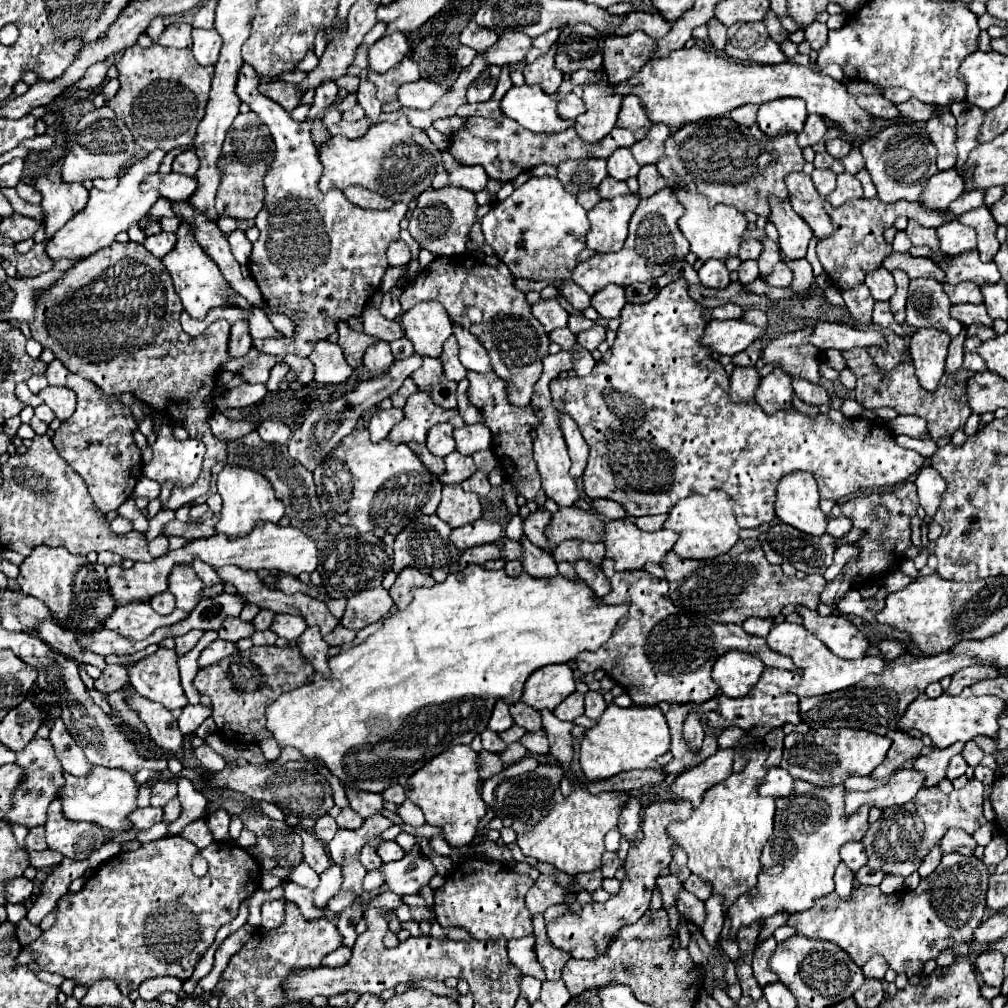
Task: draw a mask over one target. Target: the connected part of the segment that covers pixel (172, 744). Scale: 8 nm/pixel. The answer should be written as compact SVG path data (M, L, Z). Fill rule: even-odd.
M135 690L127 692L127 704L139 712L141 720L147 724L153 742L173 754L181 754L183 752L183 736L177 728L177 720L173 718L171 710L167 710L161 704L155 704L151 700L145 700L143 696L139 696Z

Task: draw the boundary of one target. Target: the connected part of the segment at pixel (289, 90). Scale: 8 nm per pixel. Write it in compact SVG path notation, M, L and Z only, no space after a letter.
M273 82L273 84L259 84L259 92L277 104L281 104L287 112L291 112L295 106L301 104L303 92L297 92L295 84L289 82Z

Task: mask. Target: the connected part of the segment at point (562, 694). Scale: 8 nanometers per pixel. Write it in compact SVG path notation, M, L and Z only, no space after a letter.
M549 664L527 678L521 700L535 710L555 710L573 692L575 680L571 668L567 664Z

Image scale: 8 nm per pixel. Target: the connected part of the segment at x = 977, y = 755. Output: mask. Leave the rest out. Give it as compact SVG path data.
M970 740L965 744L961 756L967 760L969 766L977 766L977 764L981 762L981 758L983 758L983 752L977 748L977 744L975 744L974 740Z

